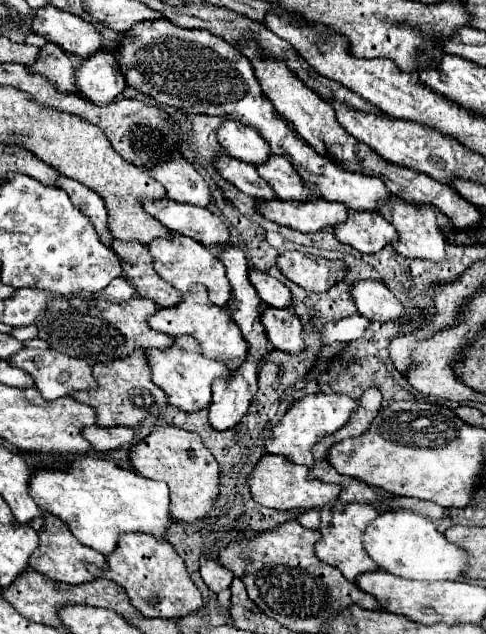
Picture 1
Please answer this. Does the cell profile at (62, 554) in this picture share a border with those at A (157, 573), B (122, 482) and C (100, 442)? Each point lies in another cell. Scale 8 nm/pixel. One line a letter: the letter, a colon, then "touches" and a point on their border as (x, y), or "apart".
A: touches (106, 563)
B: touches (74, 534)
C: apart

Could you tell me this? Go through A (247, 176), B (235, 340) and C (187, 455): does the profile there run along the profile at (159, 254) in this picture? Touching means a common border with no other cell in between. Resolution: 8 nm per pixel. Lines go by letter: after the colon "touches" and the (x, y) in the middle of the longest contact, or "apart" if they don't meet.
A: apart
B: touches (207, 295)
C: apart

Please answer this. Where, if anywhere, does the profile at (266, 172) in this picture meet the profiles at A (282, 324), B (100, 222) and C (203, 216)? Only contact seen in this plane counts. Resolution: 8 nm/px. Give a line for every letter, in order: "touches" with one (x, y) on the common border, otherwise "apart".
A: apart
B: apart
C: apart

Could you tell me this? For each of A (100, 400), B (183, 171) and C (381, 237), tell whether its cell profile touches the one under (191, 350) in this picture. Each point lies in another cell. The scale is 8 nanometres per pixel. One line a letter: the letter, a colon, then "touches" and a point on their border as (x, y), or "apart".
A: touches (153, 381)
B: apart
C: apart

